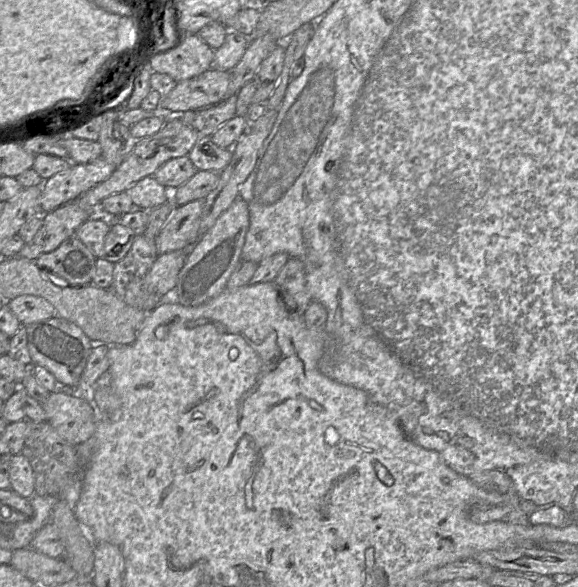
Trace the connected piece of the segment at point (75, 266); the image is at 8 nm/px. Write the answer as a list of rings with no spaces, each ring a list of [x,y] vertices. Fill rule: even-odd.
[[[75,235],[65,239],[56,249],[51,252],[41,254],[36,260],[36,264],[54,275],[60,280],[61,284],[69,286],[84,286],[91,284],[95,273],[97,257],[93,252]]]

